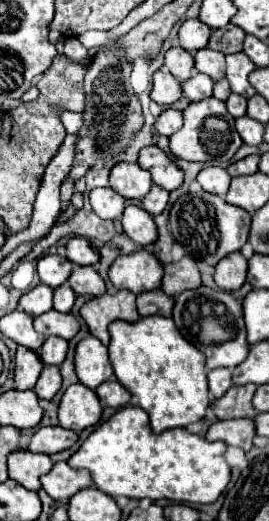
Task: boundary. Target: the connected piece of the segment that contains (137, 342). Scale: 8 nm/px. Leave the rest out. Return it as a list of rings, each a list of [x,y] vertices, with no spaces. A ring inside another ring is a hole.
[[[145,316],[133,324],[115,320],[109,324],[109,334],[109,360],[115,376],[139,398],[139,406],[149,414],[153,432],[185,428],[205,416],[209,406],[205,356],[177,332],[171,318]]]

